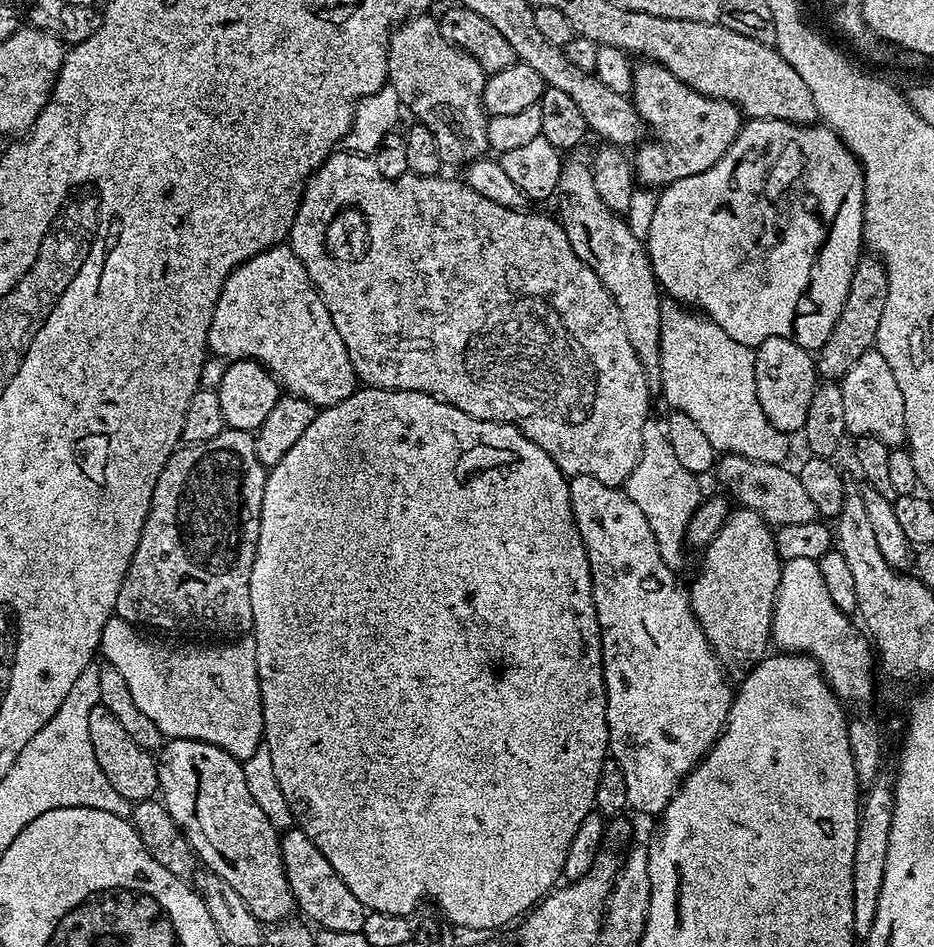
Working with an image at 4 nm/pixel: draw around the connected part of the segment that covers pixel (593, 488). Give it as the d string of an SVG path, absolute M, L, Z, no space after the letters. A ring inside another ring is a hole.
M574 476L568 480L568 493L570 494L572 517L584 543L590 574L592 575L592 601L596 607L596 617L600 627L600 645L604 655L604 685L608 695L608 709L606 710L608 751L611 759L615 760L616 765L622 770L622 774L626 774L629 807L631 809L637 808L640 812L660 814L672 800L672 794L681 778L687 775L693 764L711 747L712 741L723 731L724 723L728 720L728 711L732 705L734 692L731 687L728 689L728 684L724 681L725 673L722 666L713 655L706 634L701 630L700 623L696 621L691 607L685 601L683 604L676 586L674 576L676 574L673 569L666 566L666 562L662 562L662 554L658 554L658 546L654 542L654 534L650 534L650 526L646 522L646 517L642 515L642 510L638 510L638 506L634 506L634 502L628 496L627 491L606 486L602 482L598 482L598 478L593 476Z

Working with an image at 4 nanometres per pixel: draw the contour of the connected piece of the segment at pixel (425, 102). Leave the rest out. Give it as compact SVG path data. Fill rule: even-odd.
M435 15L416 16L413 20L402 24L391 33L388 42L388 80L397 91L401 105L408 107L415 119L436 136L439 147L445 153L446 151L457 152L460 156L465 155L464 157L469 154L487 153L489 117L480 101L486 79L482 66L459 44L451 44L444 37L440 29L440 21Z

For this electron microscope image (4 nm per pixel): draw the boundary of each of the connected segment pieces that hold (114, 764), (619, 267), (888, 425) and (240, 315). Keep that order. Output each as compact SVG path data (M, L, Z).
M99 703L90 710L90 746L94 746L94 758L98 758L98 766L102 766L102 774L110 778L110 786L122 794L129 802L150 800L157 795L160 786L160 774L157 761L151 751L138 746L126 734L122 722L114 718L114 714L104 704Z
M565 159L563 161L558 189L558 201L560 200L558 219L564 228L566 238L570 238L570 246L574 246L574 254L578 254L578 258L582 258L582 262L586 262L586 266L590 266L590 270L594 270L594 274L598 274L602 286L606 286L606 290L614 298L620 311L622 326L626 330L626 338L630 342L630 346L634 346L634 354L638 358L638 362L642 362L644 372L648 375L649 389L656 390L661 387L660 302L662 292L657 285L645 241L633 231L631 223L625 217L623 220L612 209L614 207L607 199L599 196L593 171L593 165L588 165L584 160Z
M871 350L862 354L838 385L846 426L853 437L869 436L889 446L900 446L907 441L906 402L902 402L902 390L898 390L894 370L890 370L880 352Z
M273 246L267 248L265 252L260 252L256 256L251 256L251 258L245 260L243 264L235 268L228 276L232 280L232 284L224 285L228 288L228 296L232 296L232 312L236 312L236 361L256 360L257 363L263 365L275 377L276 383L280 385L285 393L299 397L302 400L308 400L309 403L315 404L317 409L330 408L333 404L350 398L350 394L356 392L358 377L350 360L350 354L346 350L346 346L334 326L334 322L330 316L330 310L323 296L320 295L316 285L309 278L306 266L298 259L291 247Z

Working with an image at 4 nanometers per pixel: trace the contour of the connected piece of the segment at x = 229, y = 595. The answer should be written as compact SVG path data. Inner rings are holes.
M225 427L224 431L218 433L214 438L210 438L210 442L177 447L166 462L166 466L154 486L152 505L140 531L138 546L130 558L130 566L120 583L115 615L120 616L126 622L140 626L145 626L144 624L189 624L192 628L213 628L216 632L247 633L252 627L250 570L254 566L254 558L256 557L258 534L260 533L260 511L262 510L262 498L267 481L268 472L264 465L257 460L256 437L253 433Z

